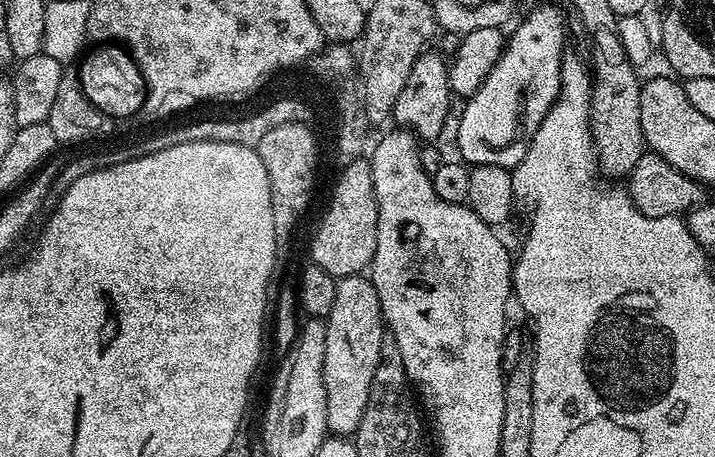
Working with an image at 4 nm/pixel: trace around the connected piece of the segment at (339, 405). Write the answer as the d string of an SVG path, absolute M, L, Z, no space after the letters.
M367 275L339 277L336 288L334 306L326 319L326 422L333 437L352 438L366 410L366 398L370 394L370 382L374 382L374 370L378 370L386 325L378 290Z

